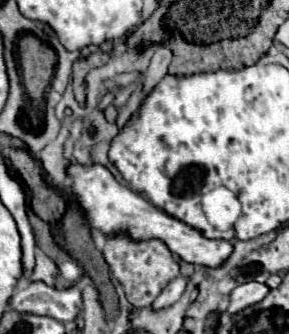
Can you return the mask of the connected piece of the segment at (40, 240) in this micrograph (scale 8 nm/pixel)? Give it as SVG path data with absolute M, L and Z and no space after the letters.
M29 209L29 221L31 221L31 227L33 227L33 233L35 233L35 241L37 245L47 253L47 255L53 255L57 261L59 261L59 253L65 253L61 247L57 247L57 243L53 241L53 235L51 235L51 229L45 221L41 221L31 209Z

